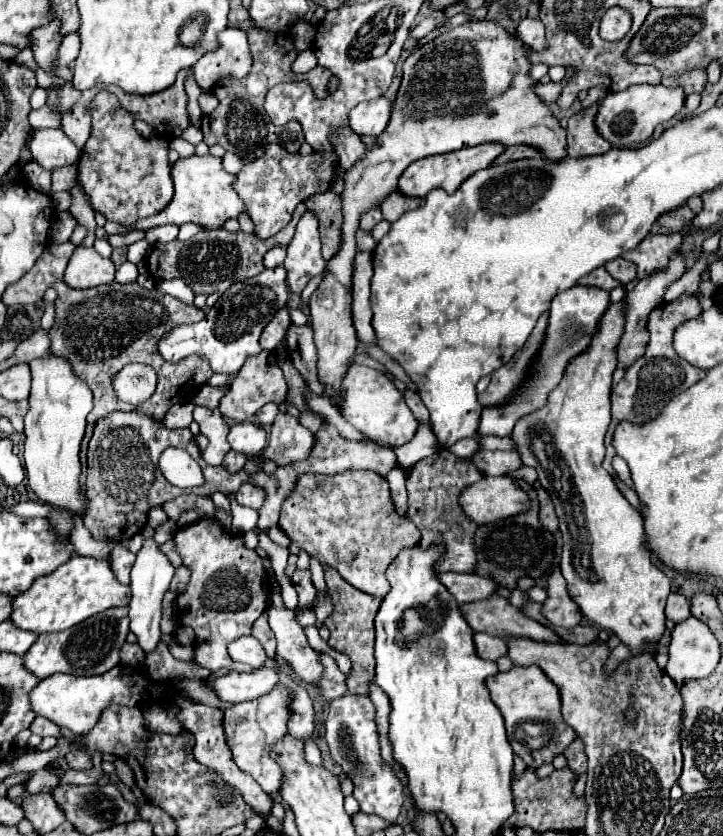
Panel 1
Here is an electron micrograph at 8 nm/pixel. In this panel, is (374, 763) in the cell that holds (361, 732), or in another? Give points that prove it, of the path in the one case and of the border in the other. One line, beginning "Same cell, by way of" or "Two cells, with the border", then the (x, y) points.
Same cell, by way of (363, 759)

